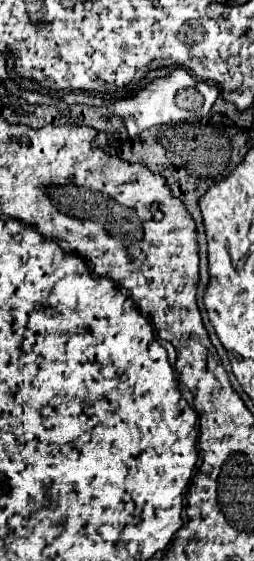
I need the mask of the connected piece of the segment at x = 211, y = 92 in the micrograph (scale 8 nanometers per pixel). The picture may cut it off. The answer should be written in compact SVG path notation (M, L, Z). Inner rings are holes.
M176 68L170 76L152 80L134 98L116 100L112 104L112 110L124 118L126 128L128 128L128 136L134 138L140 132L152 128L152 126L158 126L158 124L176 124L176 122L186 122L186 120L188 122L198 120L210 112L216 98L218 98L216 86L190 76L190 72L186 72L184 68Z

